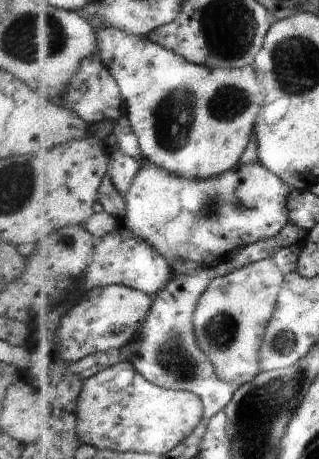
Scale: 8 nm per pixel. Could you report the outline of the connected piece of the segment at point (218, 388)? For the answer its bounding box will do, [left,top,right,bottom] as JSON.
[134,237,279,426]

